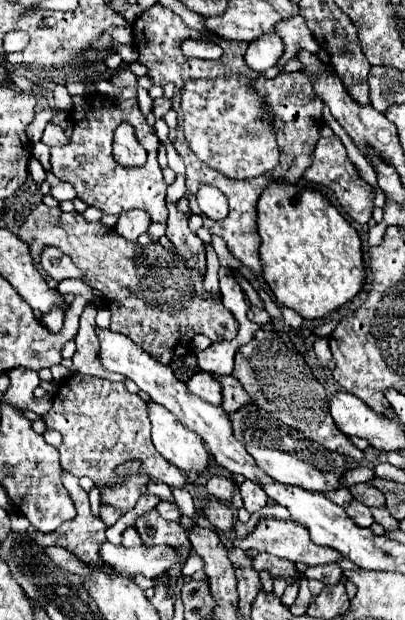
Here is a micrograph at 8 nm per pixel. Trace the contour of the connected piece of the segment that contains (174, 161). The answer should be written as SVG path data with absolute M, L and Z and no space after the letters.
M159 119L156 120L154 128L155 128L155 133L157 134L160 141L165 144L168 166L176 174L185 175L186 169L184 162L181 156L176 151L176 149L174 148L173 144L169 141L168 137L159 137Z

